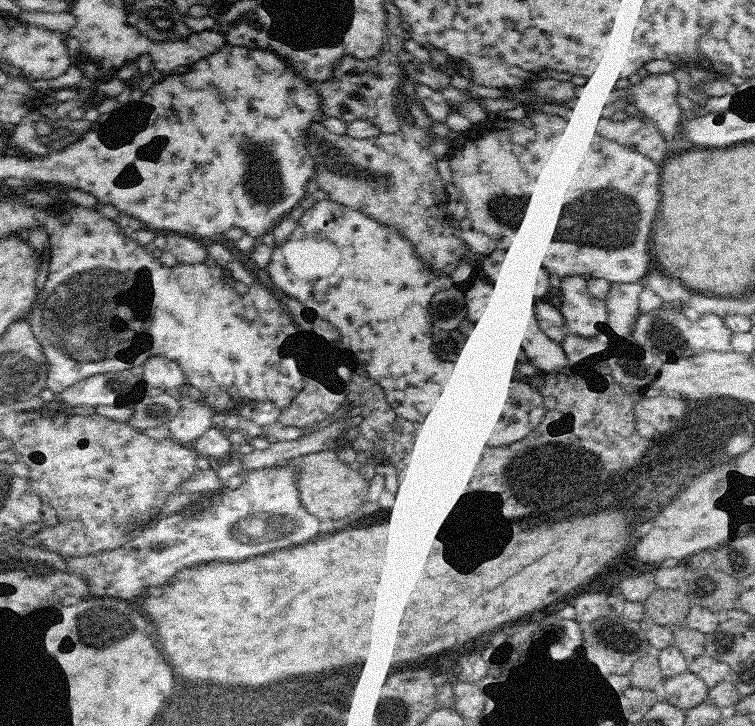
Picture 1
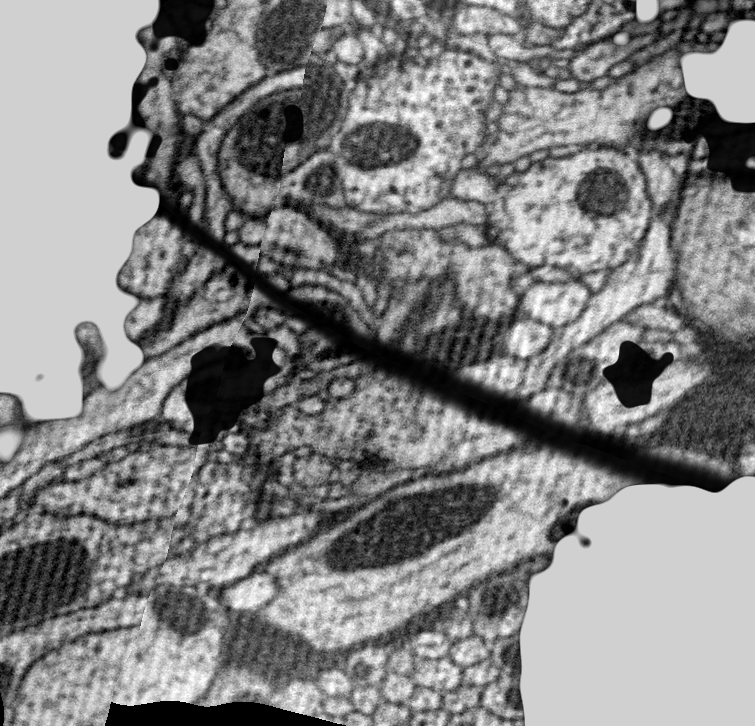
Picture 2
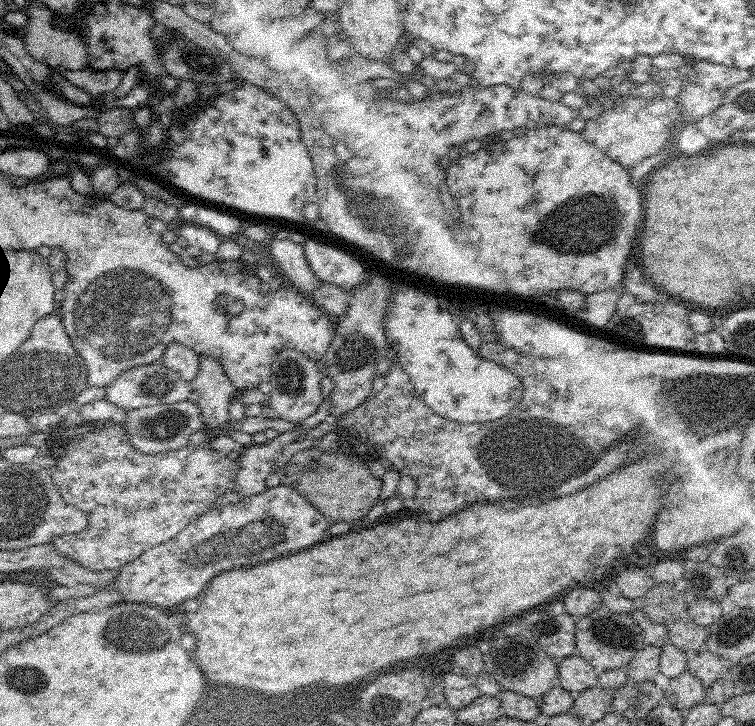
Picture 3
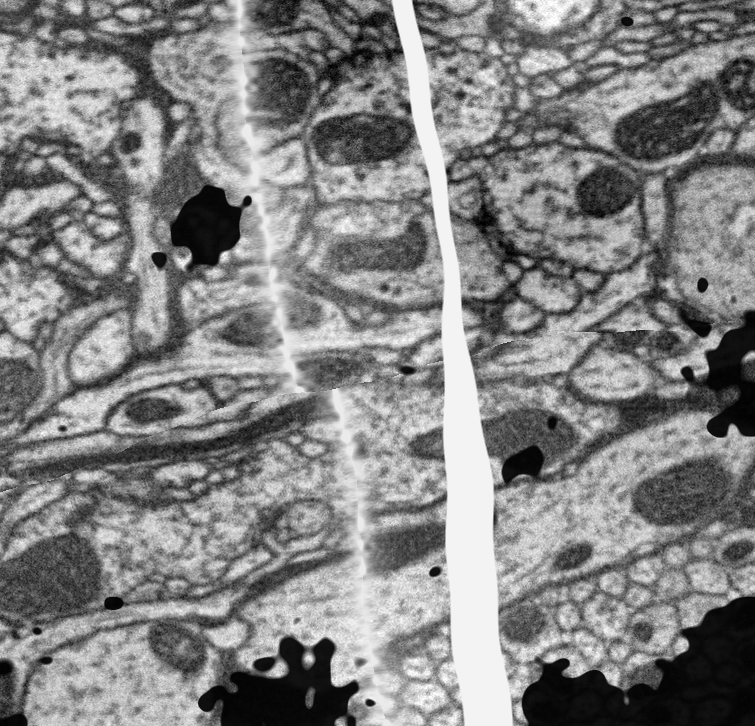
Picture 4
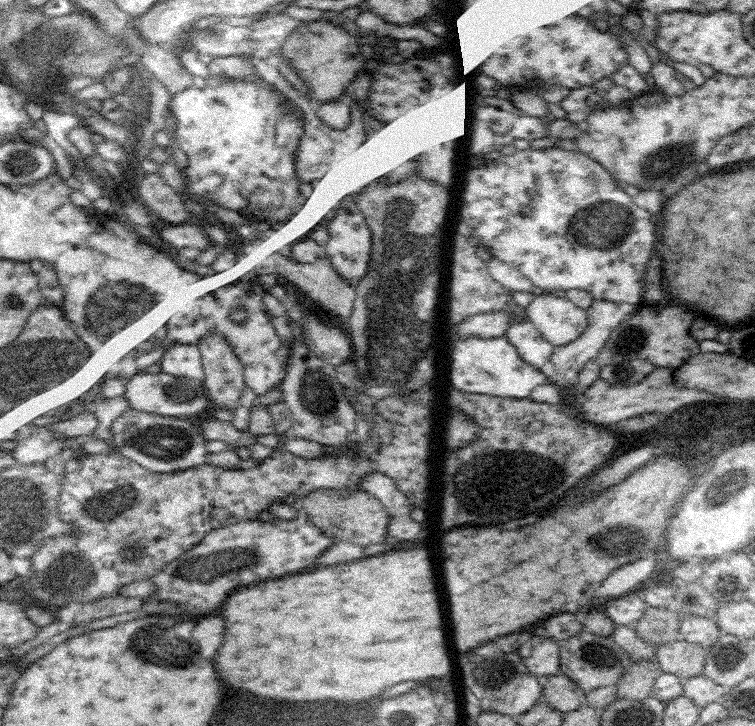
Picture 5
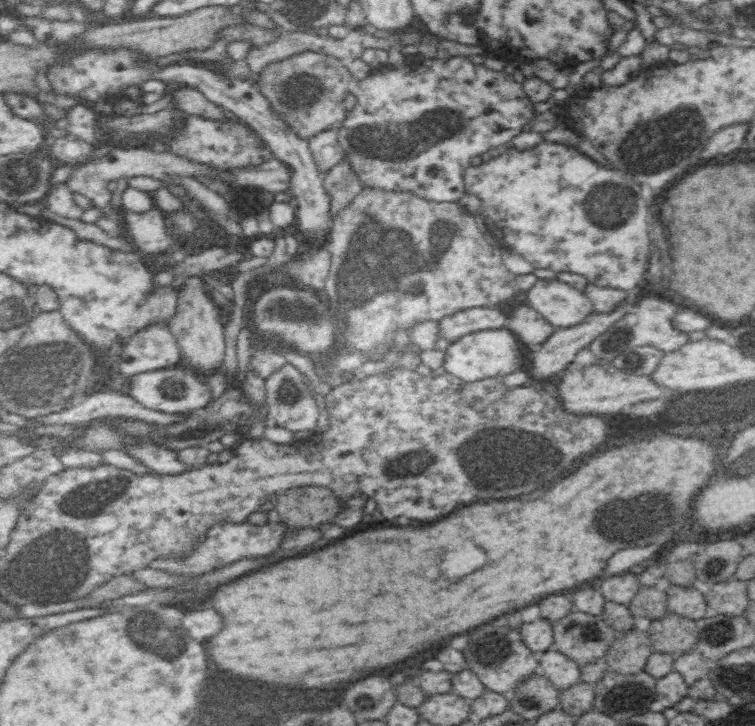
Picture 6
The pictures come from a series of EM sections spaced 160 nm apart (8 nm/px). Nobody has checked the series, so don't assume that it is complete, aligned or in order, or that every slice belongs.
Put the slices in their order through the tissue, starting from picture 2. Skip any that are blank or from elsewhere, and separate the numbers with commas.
2, 4, 6, 5, 3, 1

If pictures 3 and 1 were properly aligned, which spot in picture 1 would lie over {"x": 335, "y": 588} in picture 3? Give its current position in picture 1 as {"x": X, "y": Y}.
{"x": 314, "y": 585}

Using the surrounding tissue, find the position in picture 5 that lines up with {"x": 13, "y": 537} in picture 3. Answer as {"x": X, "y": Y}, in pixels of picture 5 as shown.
{"x": 20, "y": 546}

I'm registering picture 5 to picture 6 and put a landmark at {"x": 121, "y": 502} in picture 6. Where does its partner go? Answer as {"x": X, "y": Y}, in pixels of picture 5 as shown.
{"x": 138, "y": 511}

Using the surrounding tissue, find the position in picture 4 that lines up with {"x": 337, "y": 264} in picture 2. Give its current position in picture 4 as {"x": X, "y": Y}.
{"x": 307, "y": 255}

